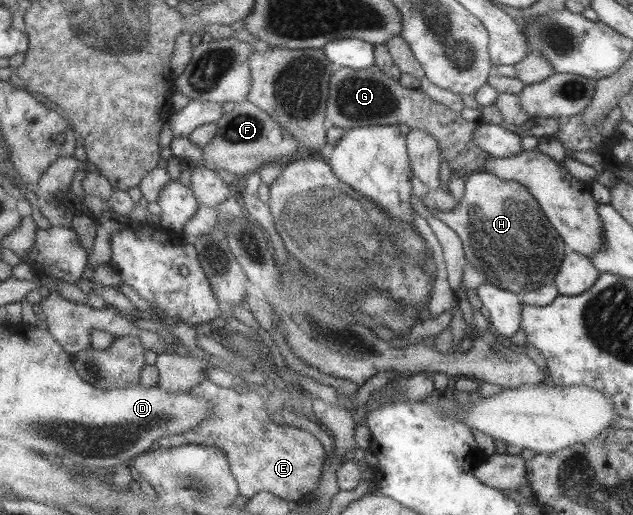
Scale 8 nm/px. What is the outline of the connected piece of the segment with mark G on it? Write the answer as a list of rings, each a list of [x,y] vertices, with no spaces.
[[[376,65],[365,69],[339,68],[329,80],[329,91],[325,110],[325,128],[335,129],[339,132],[350,130],[354,127],[371,127],[372,125],[398,125],[405,124],[412,130],[426,131],[436,142],[442,151],[442,164],[445,172],[452,172],[456,177],[466,177],[467,174],[478,173],[486,159],[491,157],[473,143],[473,132],[479,127],[480,121],[464,121],[454,112],[453,107],[446,107],[434,102],[428,95],[419,89],[405,89],[396,79],[390,79],[384,75]]]

